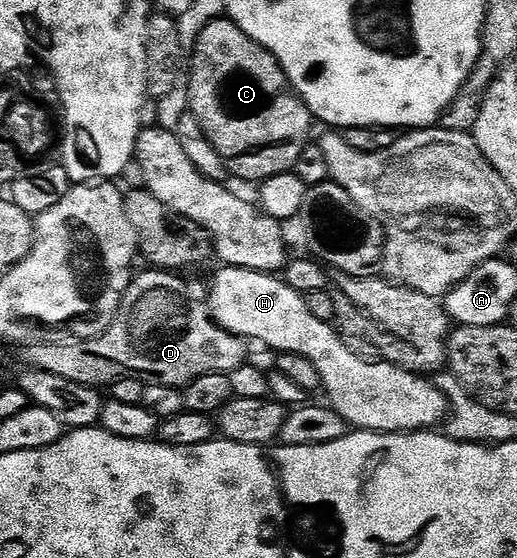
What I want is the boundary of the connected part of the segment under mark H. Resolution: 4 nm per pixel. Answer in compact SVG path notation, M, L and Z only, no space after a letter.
M223 265L218 269L222 270L215 272L208 297L214 323L237 338L255 338L271 346L274 352L312 360L316 372L320 372L322 390L330 397L327 398L329 405L351 427L381 430L383 434L426 432L445 419L446 398L429 377L385 360L360 360L360 356L349 350L343 335L329 321L317 319L307 308L303 295L297 294L281 277L239 266Z

